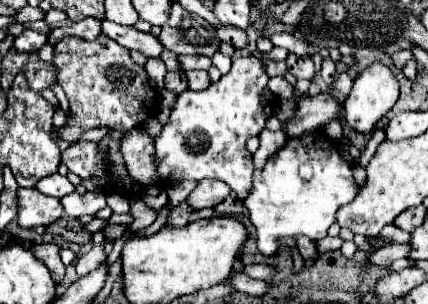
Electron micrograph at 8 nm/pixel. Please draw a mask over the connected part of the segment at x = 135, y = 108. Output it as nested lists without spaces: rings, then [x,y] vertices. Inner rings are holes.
[[[64,36],[62,40],[56,42],[54,66],[58,66],[58,82],[70,100],[70,112],[72,112],[72,116],[68,118],[68,126],[60,128],[60,138],[66,142],[76,142],[82,132],[94,126],[110,126],[112,130],[122,130],[126,134],[132,128],[142,128],[148,122],[148,118],[150,116],[154,118],[158,112],[158,94],[156,90],[152,90],[146,70],[136,62],[132,62],[130,52],[124,46],[118,46],[118,42],[106,36],[100,36],[94,42],[76,36]]]

